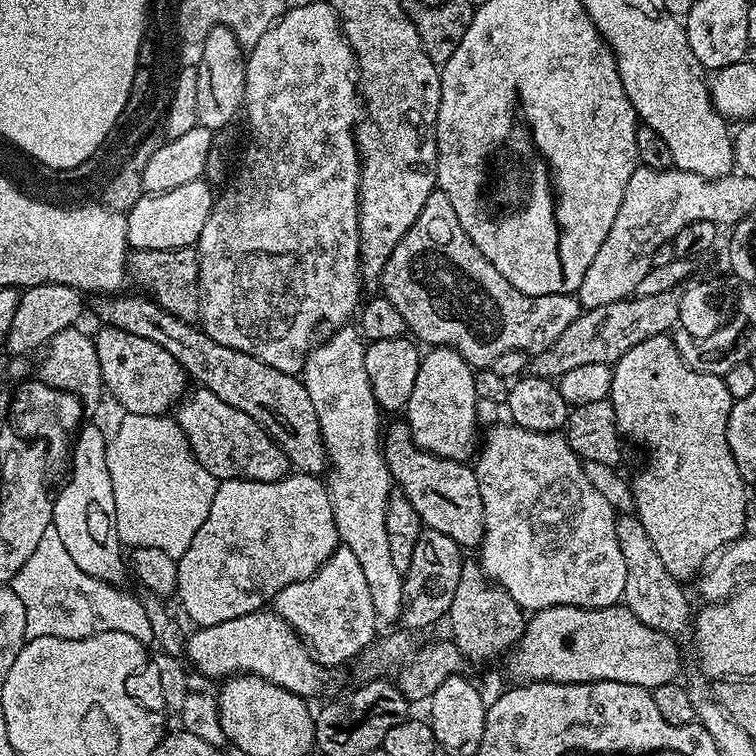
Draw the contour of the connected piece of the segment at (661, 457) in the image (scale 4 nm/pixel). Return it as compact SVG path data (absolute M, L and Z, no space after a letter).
M665 334L646 338L646 342L638 342L638 346L626 350L626 354L622 354L622 358L616 361L612 368L612 395L610 399L614 406L616 424L620 427L621 433L627 439L629 436L634 443L641 444L648 451L648 465L630 480L632 497L634 498L634 514L640 519L642 526L646 526L646 534L650 538L650 542L654 542L654 550L658 550L658 558L662 558L662 566L666 566L666 570L670 570L674 579L681 582L688 582L688 579L691 581L700 571L703 560L708 554L718 550L724 544L740 539L746 532L746 528L744 528L744 523L748 520L748 492L744 489L747 488L746 482L742 478L742 474L738 474L738 462L734 462L734 454L730 454L730 442L726 438L730 410L734 403L730 390L726 390L723 376L696 372L692 369L678 354L675 339L671 335Z

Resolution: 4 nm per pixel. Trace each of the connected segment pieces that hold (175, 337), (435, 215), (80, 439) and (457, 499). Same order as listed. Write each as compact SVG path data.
M124 295L99 299L102 301L99 302L96 312L103 325L126 330L138 338L147 338L162 346L168 354L174 356L174 360L182 366L191 381L210 390L216 397L221 398L222 402L242 410L263 426L299 473L320 476L327 471L328 452L322 442L318 416L313 402L310 401L309 392L297 375L275 370L252 355L214 342L203 329L174 318L145 295Z
M439 190L426 198L422 214L394 246L379 287L406 318L408 332L421 345L452 348L477 369L489 367L507 352L535 354L546 350L582 311L575 295L531 296L510 286L470 242L450 198Z
M91 422L85 423L85 428L80 433L75 433L74 443L71 445L71 471L68 473L68 479L65 481L63 487L55 493L52 502L52 527L56 529L58 538L62 538L62 546L66 546L66 554L70 554L70 558L74 558L74 566L78 566L78 570L82 570L86 574L90 574L99 580L105 580L107 584L114 584L117 586L123 585L124 572L126 576L126 552L118 538L118 530L116 529L116 518L114 516L114 486L110 486L110 470L106 466L106 450L108 449L108 442L104 440L102 433Z
M403 419L396 420L382 432L384 461L392 471L399 491L418 510L424 528L438 530L446 538L454 538L461 549L475 549L484 538L484 507L482 490L478 490L475 467L462 460L451 460L423 452L412 441L412 435Z

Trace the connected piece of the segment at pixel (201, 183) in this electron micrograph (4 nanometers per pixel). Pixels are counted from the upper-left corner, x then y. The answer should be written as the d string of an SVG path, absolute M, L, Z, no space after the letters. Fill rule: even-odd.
M201 178L186 182L186 186L178 186L178 190L166 190L162 194L142 194L127 212L129 245L133 249L142 250L193 247L202 234L202 226L206 226L206 218L210 218L214 203L214 191L206 181Z

